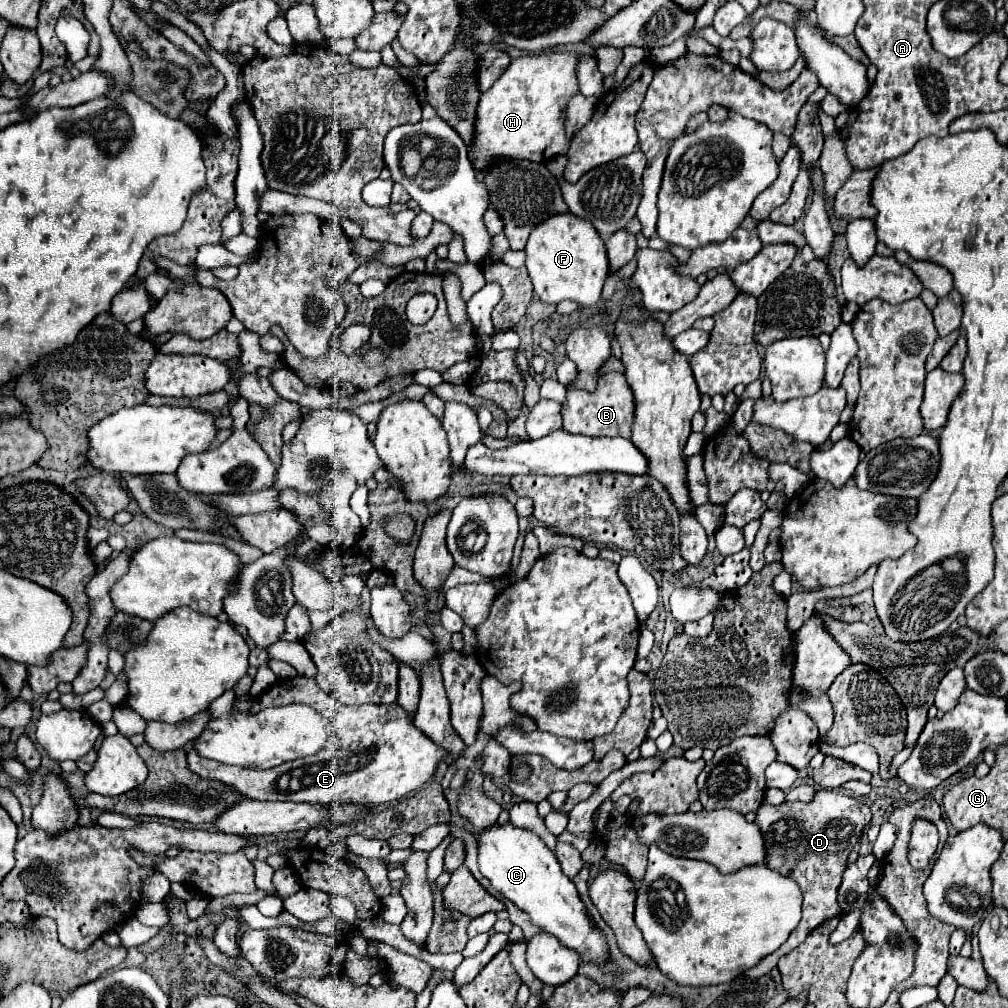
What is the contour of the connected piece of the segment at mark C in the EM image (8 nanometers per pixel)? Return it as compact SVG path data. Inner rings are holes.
M490 824L478 832L478 868L484 878L520 910L530 914L532 924L556 936L560 944L576 950L584 962L604 964L608 958L606 938L592 924L574 882L560 870L556 854L530 830L514 824Z

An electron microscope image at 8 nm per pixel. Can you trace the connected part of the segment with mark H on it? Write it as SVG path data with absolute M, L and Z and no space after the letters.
M566 52L520 56L510 62L510 66L504 70L504 74L494 82L494 86L488 92L480 94L476 106L472 150L468 154L476 172L486 172L488 168L492 168L496 162L504 158L548 162L568 152L568 138L564 134L564 112L570 96L578 92L576 64L578 64L578 56Z

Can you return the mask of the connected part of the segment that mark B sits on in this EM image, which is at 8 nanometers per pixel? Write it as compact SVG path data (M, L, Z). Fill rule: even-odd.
M620 372L604 374L598 380L598 390L594 394L588 394L584 390L568 388L568 404L562 406L564 430L568 430L572 434L584 434L584 436L622 436L622 438L630 438L632 416L634 416L632 392L626 384L624 374L620 374Z

